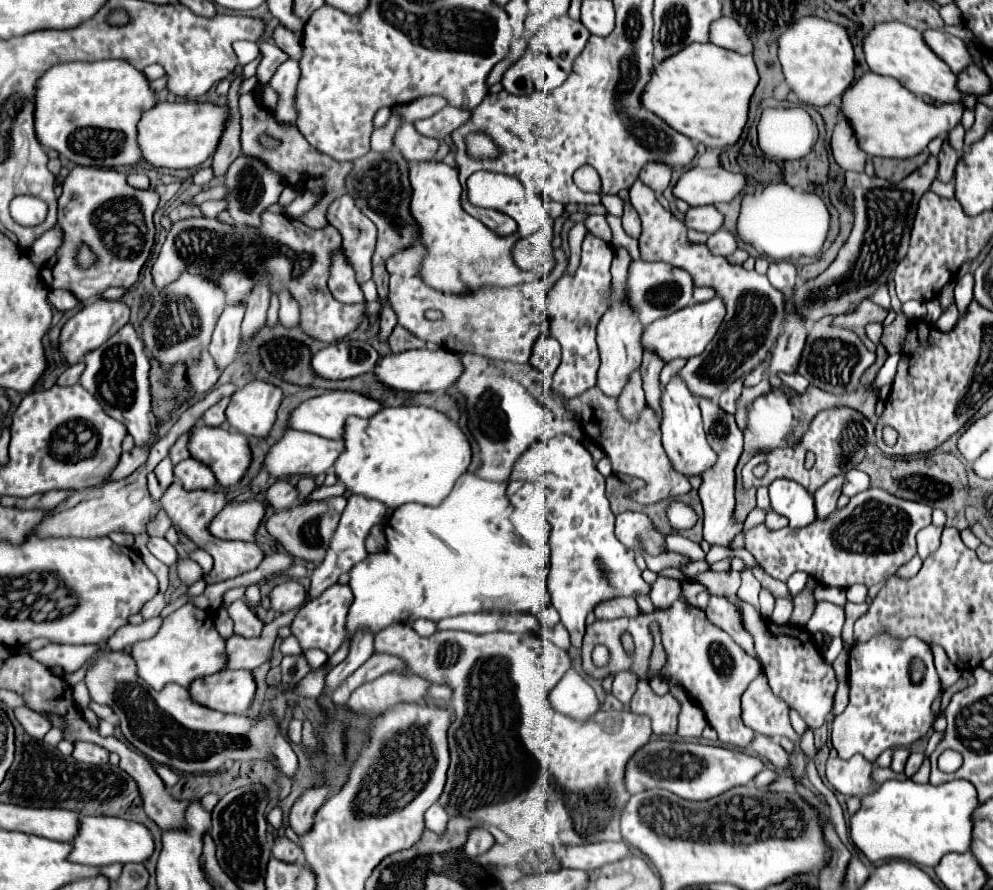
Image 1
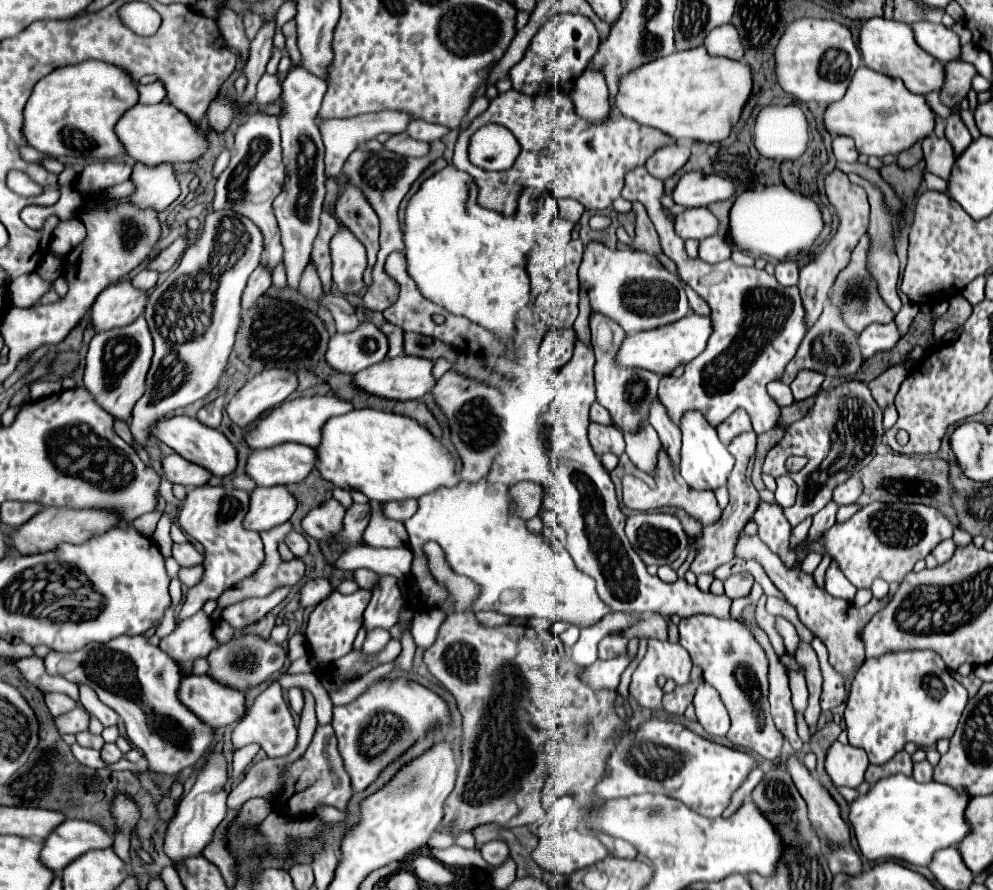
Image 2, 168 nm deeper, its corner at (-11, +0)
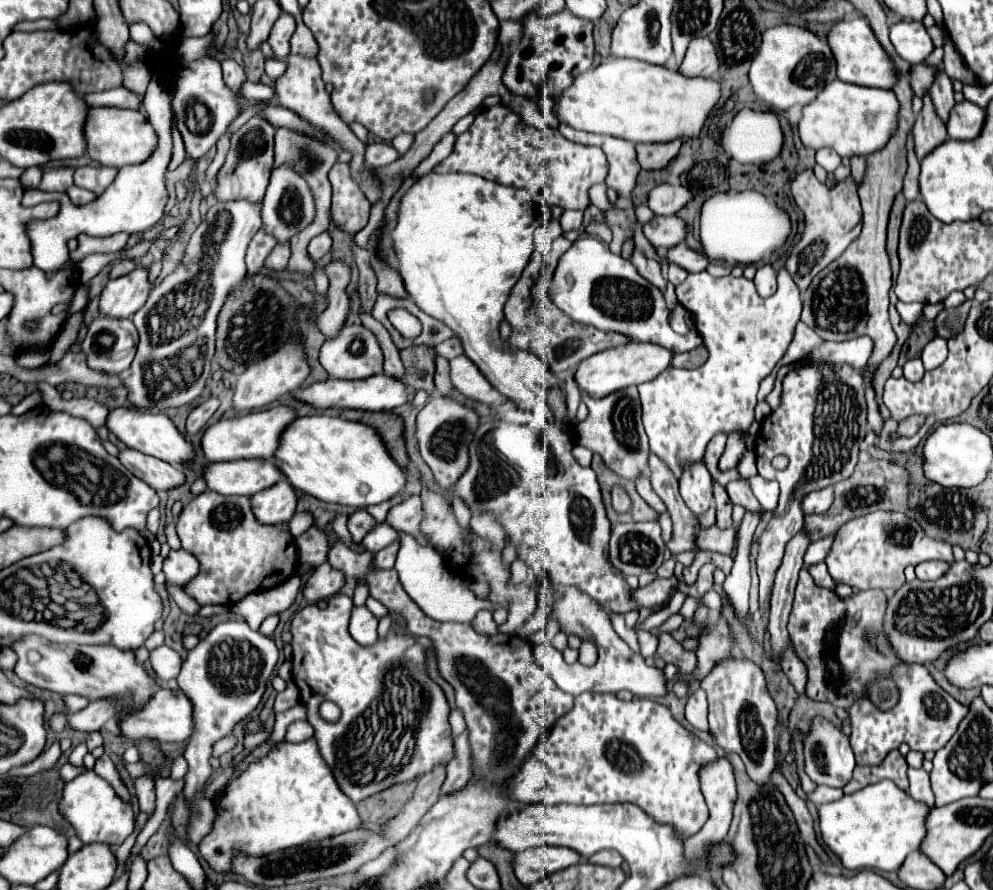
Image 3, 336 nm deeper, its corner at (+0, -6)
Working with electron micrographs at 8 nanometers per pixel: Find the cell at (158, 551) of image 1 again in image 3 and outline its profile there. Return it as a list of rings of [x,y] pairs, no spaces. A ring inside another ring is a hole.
[[[170,550],[168,558],[164,560],[164,574],[166,582],[176,586],[186,586],[198,574],[198,560],[186,550]]]

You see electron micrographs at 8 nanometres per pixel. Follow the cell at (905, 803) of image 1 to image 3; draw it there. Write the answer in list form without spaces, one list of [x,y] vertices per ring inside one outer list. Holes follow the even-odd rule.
[[[880,780],[840,800],[818,806],[818,816],[822,842],[840,858],[844,868],[890,872],[898,870],[904,858],[920,848],[920,840],[926,834],[924,818],[928,816],[928,808],[892,782]]]

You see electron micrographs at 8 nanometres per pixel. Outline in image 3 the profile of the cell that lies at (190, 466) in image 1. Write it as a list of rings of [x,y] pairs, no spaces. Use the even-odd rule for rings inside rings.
[[[124,448],[118,452],[118,460],[124,468],[128,468],[136,478],[144,480],[154,490],[170,490],[174,486],[180,486],[186,478],[184,472],[160,458]]]

